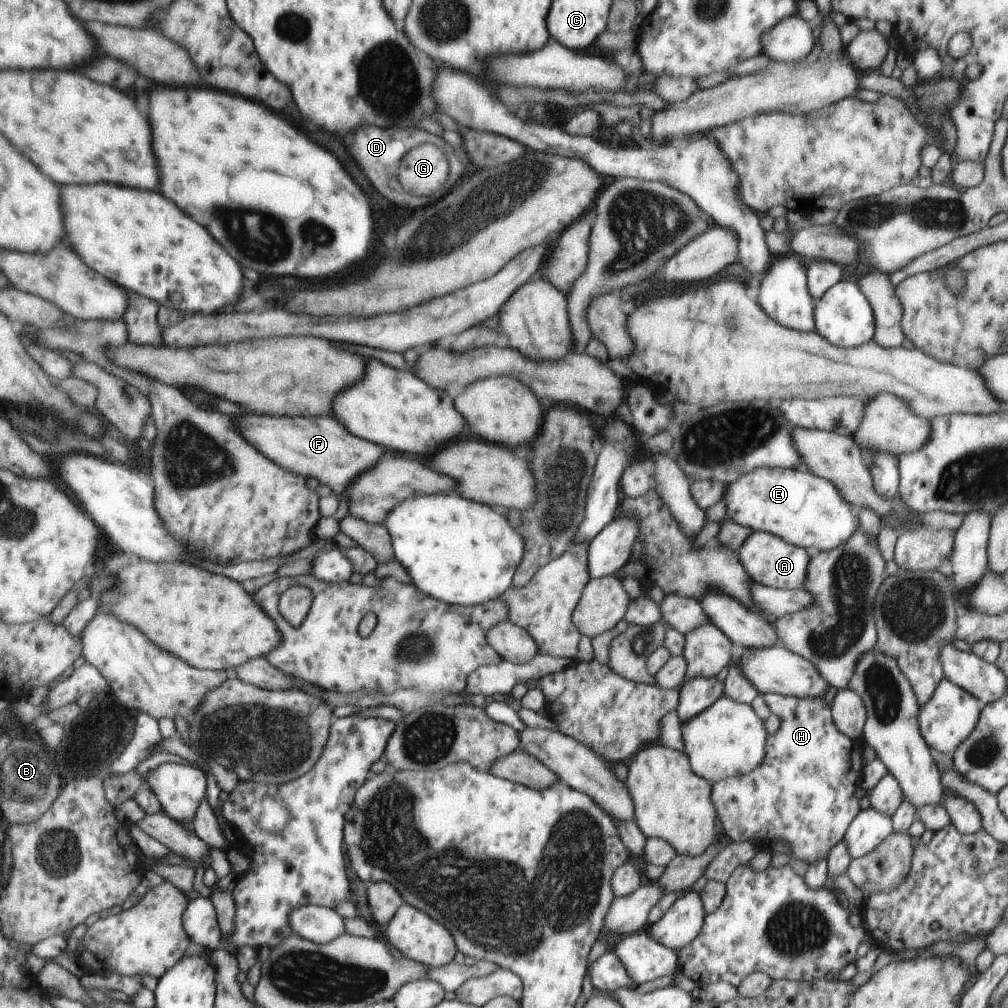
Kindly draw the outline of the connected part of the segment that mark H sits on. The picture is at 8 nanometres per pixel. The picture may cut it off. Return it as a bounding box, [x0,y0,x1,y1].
[712,693,862,864]

